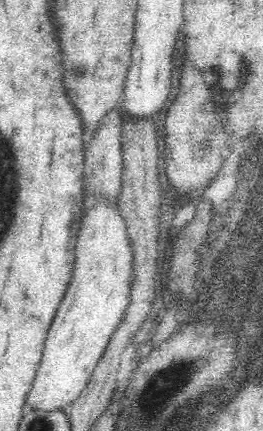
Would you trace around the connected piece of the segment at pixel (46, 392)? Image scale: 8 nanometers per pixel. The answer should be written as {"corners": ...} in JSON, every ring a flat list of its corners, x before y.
{"corners":[[100,194,88,201,77,231,75,250,74,275,48,332,37,375,27,395,26,409,65,409,73,402,124,322,136,268,126,218,120,214,120,197,110,200,106,194]]}

